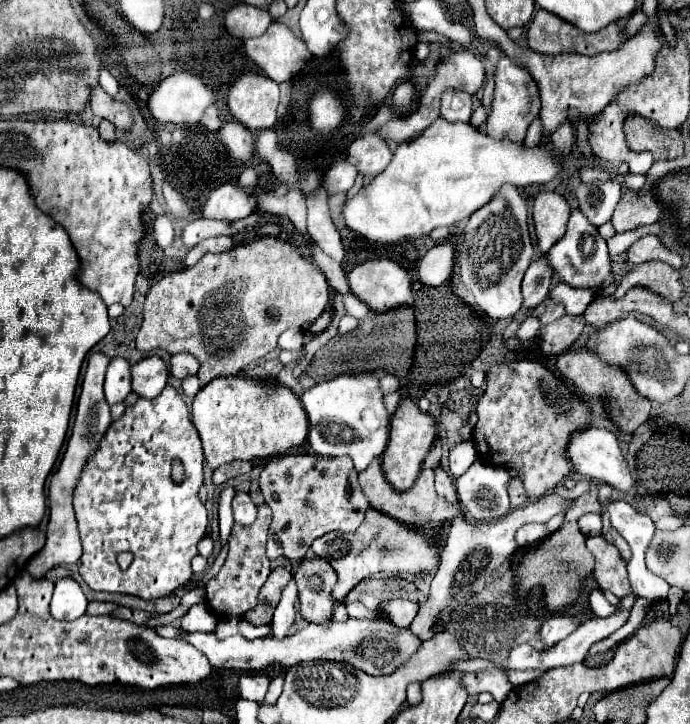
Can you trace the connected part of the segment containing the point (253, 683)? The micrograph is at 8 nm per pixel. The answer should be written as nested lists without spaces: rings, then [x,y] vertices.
[[[241,674],[239,678],[239,696],[245,700],[261,702],[269,688],[269,678],[263,674]]]

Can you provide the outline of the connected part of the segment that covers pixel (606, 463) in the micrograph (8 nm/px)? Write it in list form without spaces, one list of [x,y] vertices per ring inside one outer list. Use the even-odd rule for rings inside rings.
[[[589,424],[589,426],[581,428],[581,430],[575,430],[571,434],[569,444],[567,444],[567,454],[569,454],[569,460],[571,460],[571,472],[577,472],[587,480],[601,478],[609,486],[613,486],[617,490],[623,490],[623,492],[627,492],[633,486],[631,470],[629,470],[627,462],[625,462],[625,456],[623,456],[621,448],[619,448],[617,436],[607,428],[599,428],[599,426]]]

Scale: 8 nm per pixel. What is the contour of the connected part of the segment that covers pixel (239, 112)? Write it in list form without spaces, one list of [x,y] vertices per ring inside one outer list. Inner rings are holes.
[[[241,74],[229,86],[227,106],[237,122],[251,132],[267,130],[277,120],[279,86],[261,74]]]

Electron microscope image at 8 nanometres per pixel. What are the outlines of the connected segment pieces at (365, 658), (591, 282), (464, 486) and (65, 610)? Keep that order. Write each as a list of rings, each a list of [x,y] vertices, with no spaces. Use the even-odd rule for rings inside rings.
[[[349,618],[347,622],[335,622],[333,626],[317,626],[317,624],[307,624],[303,630],[297,630],[293,636],[277,638],[275,634],[267,634],[263,638],[245,638],[245,636],[229,636],[225,640],[219,640],[215,634],[207,632],[189,632],[187,640],[201,650],[213,668],[229,668],[229,670],[239,670],[239,672],[259,672],[269,666],[295,666],[303,660],[337,660],[337,662],[347,662],[369,676],[387,676],[397,670],[407,658],[417,652],[421,646],[421,640],[409,630],[409,628],[397,628],[385,618],[379,620],[357,620]]]
[[[581,210],[571,212],[565,236],[545,254],[545,258],[547,258],[547,264],[553,270],[553,274],[561,282],[565,282],[567,286],[573,286],[573,288],[607,288],[615,282],[607,244],[599,236],[597,228],[591,226],[587,222],[587,218],[583,218]]]
[[[477,460],[455,480],[455,492],[461,506],[473,520],[497,520],[509,512],[509,478],[511,476],[503,466],[487,466]]]
[[[61,578],[55,584],[53,600],[51,600],[51,614],[57,620],[75,620],[85,614],[87,598],[81,586],[73,578]]]

